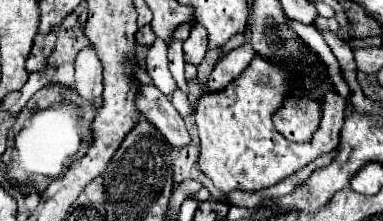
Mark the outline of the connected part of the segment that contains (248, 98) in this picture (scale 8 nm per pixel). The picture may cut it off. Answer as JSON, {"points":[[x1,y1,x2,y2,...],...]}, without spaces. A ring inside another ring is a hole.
{"points":[[256,55,246,71,226,89,204,93,200,97,196,105,196,125,200,133,198,169,212,179,224,195,232,191,256,193,260,189,268,189,314,161,318,155,338,147,346,109,346,101,338,93,328,91,324,95,320,127,310,143,292,143,274,129,270,117,288,95,288,81,290,77,286,77,284,71,280,73,270,61]]}

